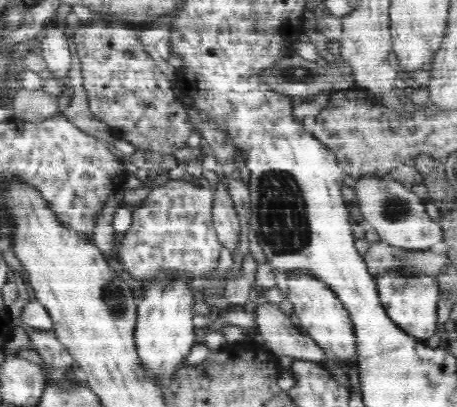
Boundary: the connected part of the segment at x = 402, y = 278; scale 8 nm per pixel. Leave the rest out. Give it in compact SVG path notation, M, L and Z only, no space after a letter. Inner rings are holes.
M395 267L393 271L383 271L375 280L383 308L385 308L387 315L390 316L391 320L393 320L401 330L422 342L429 339L429 337L433 337L433 335L439 331L439 327L437 327L437 303L439 303L440 293L439 282L435 276L418 273L416 268L414 272L411 272L410 269Z

